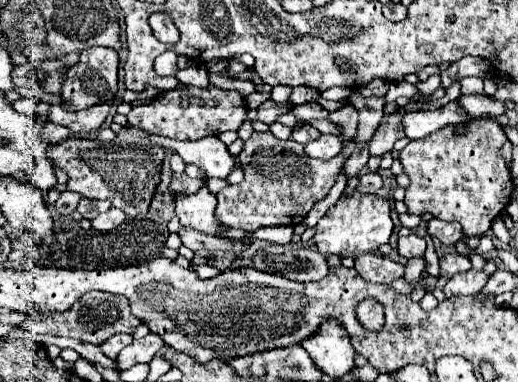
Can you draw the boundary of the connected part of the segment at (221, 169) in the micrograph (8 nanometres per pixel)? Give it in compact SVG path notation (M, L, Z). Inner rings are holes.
M149 135L155 144L175 151L185 163L195 163L207 177L227 179L235 169L235 157L227 151L227 145L219 137L203 137L199 141L179 141L163 136Z

